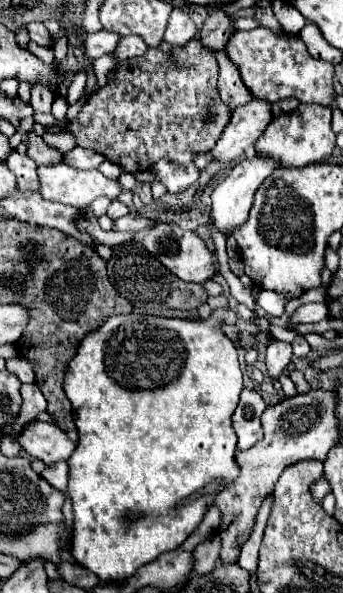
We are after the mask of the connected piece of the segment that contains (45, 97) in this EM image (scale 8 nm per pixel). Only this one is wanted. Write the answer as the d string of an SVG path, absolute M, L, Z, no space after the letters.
M38 84L32 88L32 96L30 96L30 106L34 108L34 112L42 112L42 114L50 114L50 106L54 100L54 92L46 86L46 84Z

